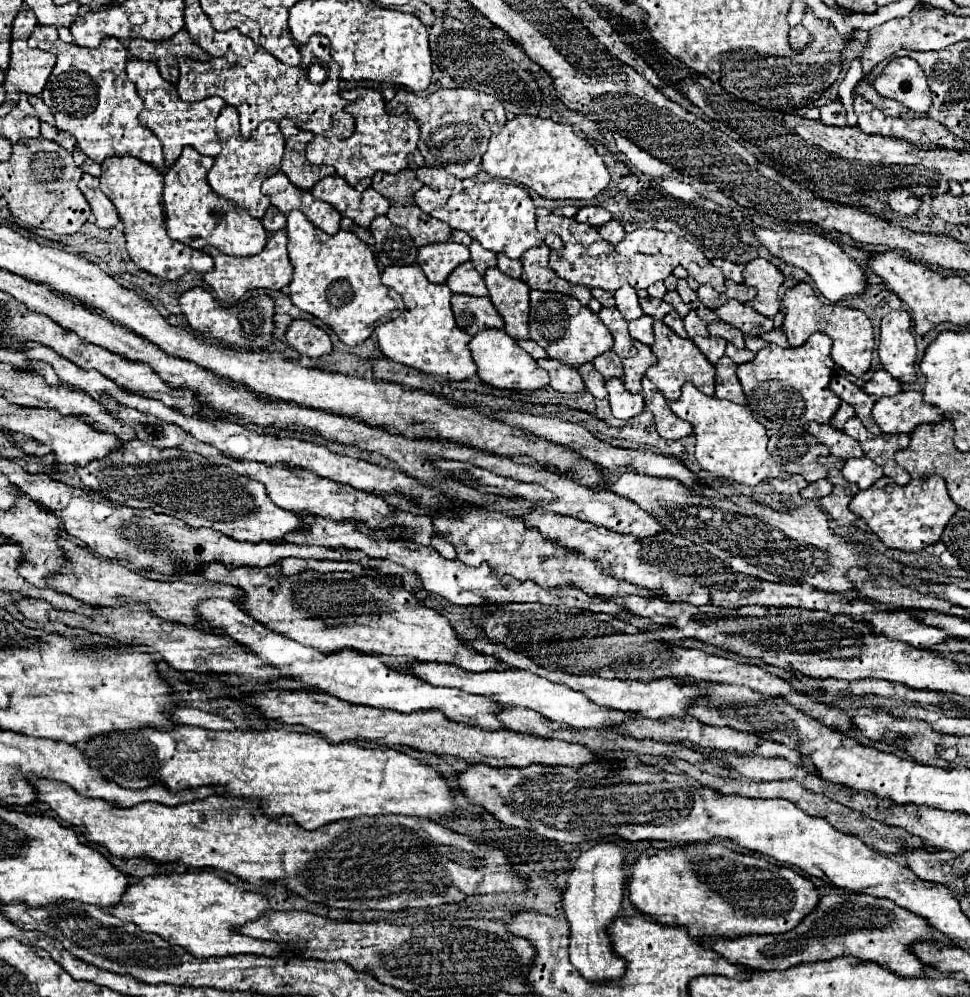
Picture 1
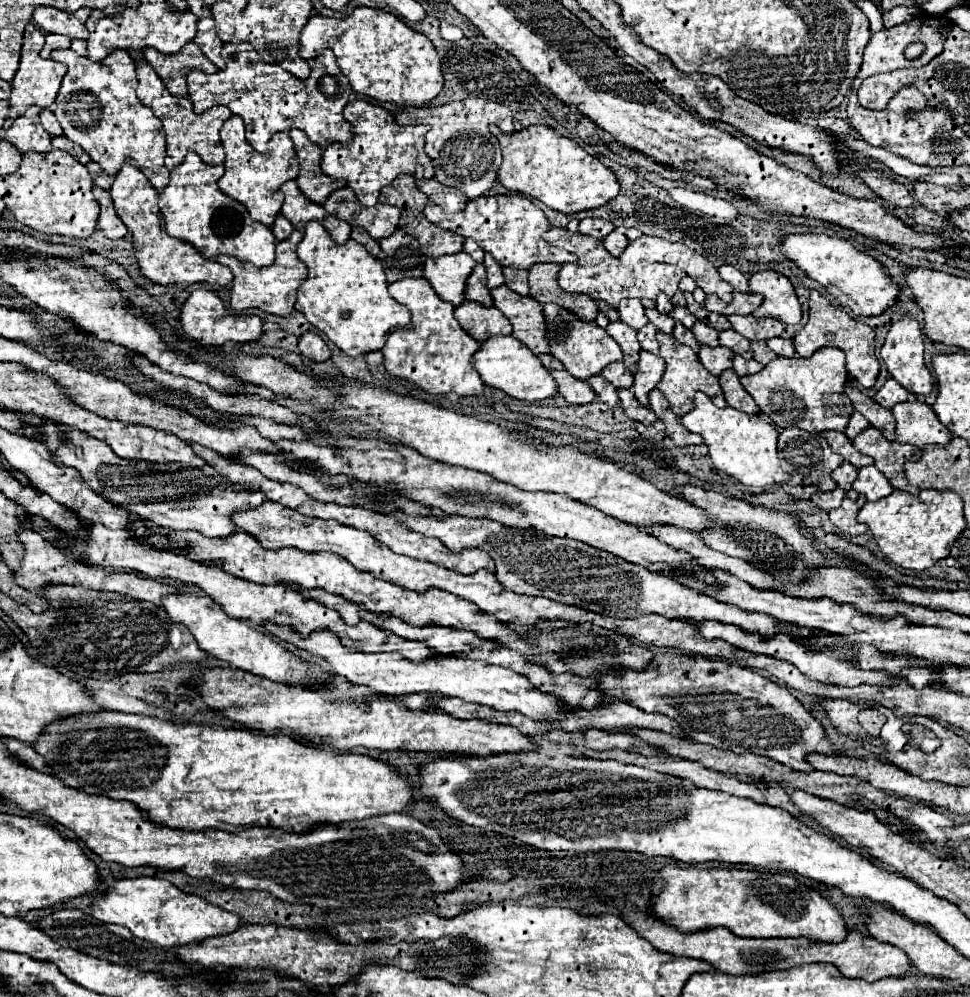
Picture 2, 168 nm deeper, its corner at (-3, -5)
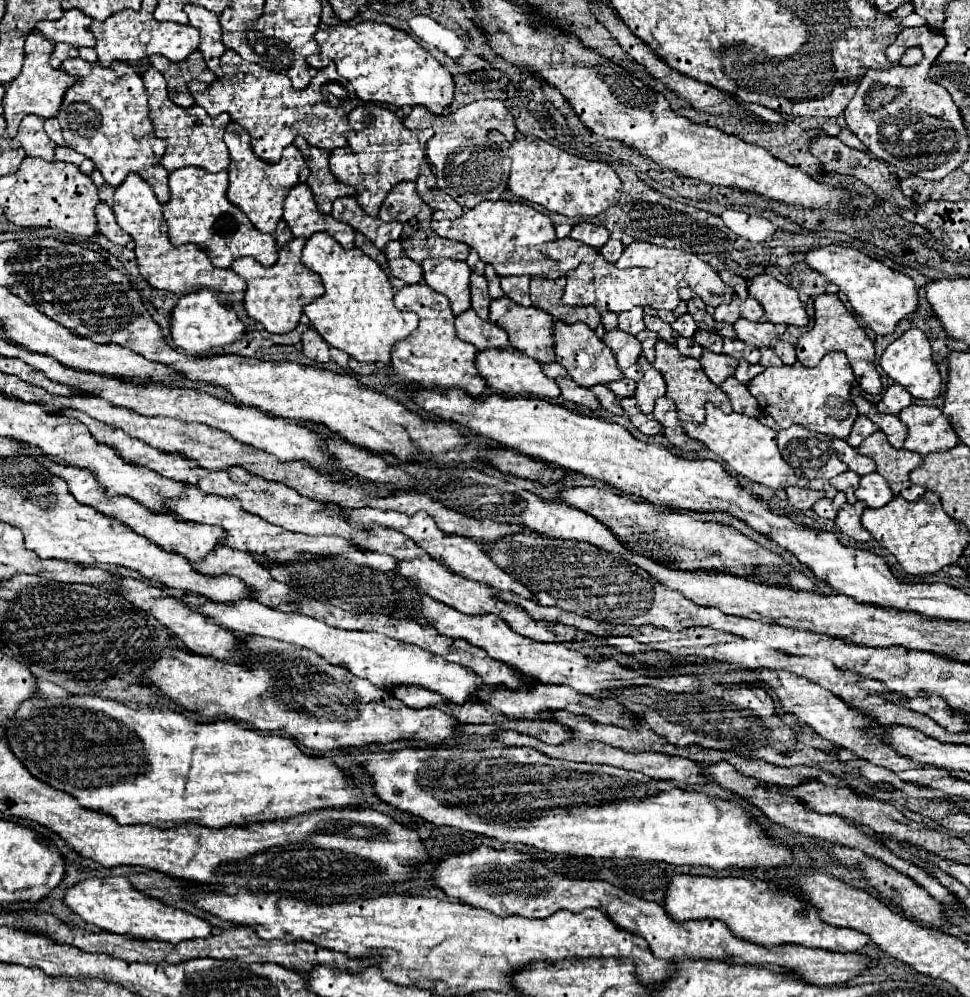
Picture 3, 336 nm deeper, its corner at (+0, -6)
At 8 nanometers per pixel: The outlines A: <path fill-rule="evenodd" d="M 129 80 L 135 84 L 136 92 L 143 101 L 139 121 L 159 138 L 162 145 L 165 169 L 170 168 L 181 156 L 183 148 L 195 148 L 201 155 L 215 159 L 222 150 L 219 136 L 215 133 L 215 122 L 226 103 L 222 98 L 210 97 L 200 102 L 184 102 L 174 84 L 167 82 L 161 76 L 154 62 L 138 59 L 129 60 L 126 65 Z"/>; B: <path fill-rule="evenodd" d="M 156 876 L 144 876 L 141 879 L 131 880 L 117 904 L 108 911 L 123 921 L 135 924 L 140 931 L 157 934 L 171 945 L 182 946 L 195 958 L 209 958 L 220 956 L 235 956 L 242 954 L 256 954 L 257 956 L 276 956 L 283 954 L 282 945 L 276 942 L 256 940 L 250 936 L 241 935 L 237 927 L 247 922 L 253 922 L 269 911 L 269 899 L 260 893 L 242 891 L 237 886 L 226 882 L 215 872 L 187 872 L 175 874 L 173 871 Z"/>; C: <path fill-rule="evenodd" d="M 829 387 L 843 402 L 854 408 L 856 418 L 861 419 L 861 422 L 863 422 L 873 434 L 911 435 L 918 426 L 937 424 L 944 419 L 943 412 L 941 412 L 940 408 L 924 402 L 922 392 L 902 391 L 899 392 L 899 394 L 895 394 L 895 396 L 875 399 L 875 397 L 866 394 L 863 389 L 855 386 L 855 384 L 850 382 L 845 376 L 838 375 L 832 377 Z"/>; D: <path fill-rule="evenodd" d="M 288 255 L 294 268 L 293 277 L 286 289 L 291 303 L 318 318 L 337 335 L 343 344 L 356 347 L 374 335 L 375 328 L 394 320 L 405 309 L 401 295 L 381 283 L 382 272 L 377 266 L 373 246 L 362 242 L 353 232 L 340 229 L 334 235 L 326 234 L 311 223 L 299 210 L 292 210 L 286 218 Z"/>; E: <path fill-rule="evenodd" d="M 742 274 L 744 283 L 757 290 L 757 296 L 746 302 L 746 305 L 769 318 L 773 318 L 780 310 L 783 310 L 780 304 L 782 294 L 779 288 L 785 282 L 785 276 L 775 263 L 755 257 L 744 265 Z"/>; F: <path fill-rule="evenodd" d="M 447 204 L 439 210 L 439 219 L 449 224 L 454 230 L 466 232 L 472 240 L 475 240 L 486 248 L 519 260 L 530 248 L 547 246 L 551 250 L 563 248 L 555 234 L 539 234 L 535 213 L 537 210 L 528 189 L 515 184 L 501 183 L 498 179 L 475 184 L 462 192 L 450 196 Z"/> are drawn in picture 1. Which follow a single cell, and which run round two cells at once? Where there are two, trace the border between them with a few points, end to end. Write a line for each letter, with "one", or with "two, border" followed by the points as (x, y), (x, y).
A: one
B: one
C: two, border (876, 399), (872, 406), (871, 414), (874, 422), (882, 432)
D: one
E: one
F: one

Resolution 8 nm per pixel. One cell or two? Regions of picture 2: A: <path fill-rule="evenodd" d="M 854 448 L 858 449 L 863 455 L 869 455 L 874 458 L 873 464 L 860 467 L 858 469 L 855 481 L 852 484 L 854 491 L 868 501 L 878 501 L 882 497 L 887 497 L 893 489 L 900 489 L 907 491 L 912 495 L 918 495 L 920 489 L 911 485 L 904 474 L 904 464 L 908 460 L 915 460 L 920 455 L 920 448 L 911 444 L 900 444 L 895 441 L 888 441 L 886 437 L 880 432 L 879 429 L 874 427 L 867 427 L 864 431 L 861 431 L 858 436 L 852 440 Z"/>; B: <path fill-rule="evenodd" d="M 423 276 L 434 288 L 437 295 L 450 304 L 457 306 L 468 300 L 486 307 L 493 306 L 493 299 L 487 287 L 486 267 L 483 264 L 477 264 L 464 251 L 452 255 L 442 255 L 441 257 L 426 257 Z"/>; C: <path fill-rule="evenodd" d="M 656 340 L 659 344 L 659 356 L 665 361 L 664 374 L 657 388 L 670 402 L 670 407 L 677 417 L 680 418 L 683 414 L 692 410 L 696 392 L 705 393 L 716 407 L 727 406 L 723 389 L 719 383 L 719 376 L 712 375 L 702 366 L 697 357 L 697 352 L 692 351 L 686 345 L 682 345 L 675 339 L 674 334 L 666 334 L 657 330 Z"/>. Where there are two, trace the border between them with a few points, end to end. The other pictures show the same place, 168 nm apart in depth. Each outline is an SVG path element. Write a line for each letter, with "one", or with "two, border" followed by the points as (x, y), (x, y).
A: two, border (872, 464), (884, 475), (893, 488)
B: two, border (476, 263), (465, 280), (463, 291), (465, 299)
C: one

